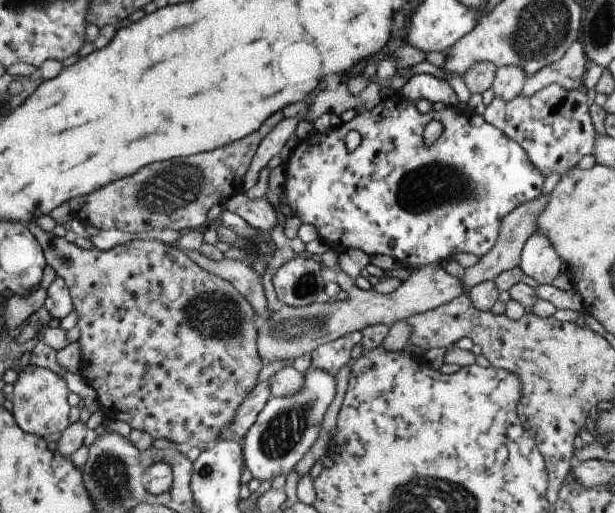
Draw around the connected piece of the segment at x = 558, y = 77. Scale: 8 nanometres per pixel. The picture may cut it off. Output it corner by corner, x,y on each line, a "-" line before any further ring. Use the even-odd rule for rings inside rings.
575,40
565,52
565,56
559,58
559,62
553,62
551,66
541,68
537,74
527,78
519,96
533,96
551,84
559,84
563,90
569,92
583,90
583,80
587,72
585,58
587,54
583,50
583,44

